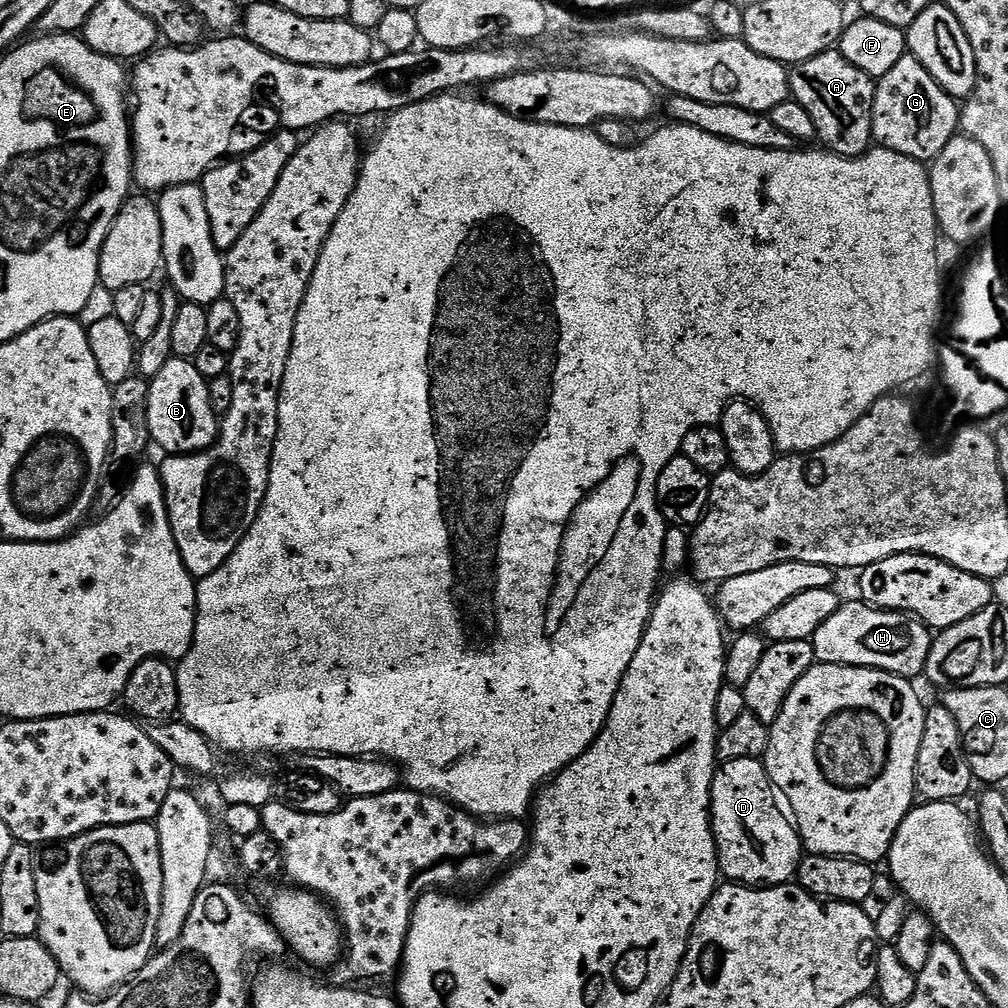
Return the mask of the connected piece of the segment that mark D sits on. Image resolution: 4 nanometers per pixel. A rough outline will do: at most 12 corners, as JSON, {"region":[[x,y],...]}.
{"region":[[760,760],[712,779],[725,881],[789,883],[800,833]]}

